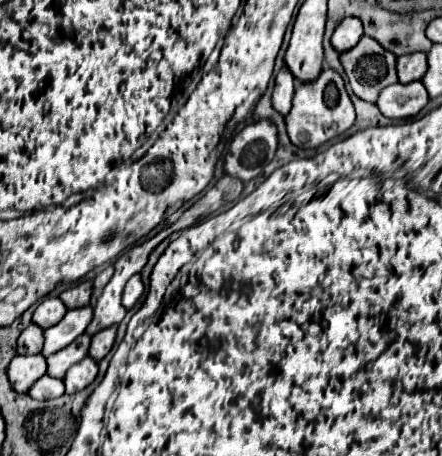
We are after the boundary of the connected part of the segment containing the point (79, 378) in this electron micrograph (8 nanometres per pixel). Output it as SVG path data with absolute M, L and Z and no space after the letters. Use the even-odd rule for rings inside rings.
M85 357L83 361L79 361L67 371L63 381L65 381L67 393L77 393L77 391L83 391L87 385L91 385L95 377L97 377L97 363L91 357Z

